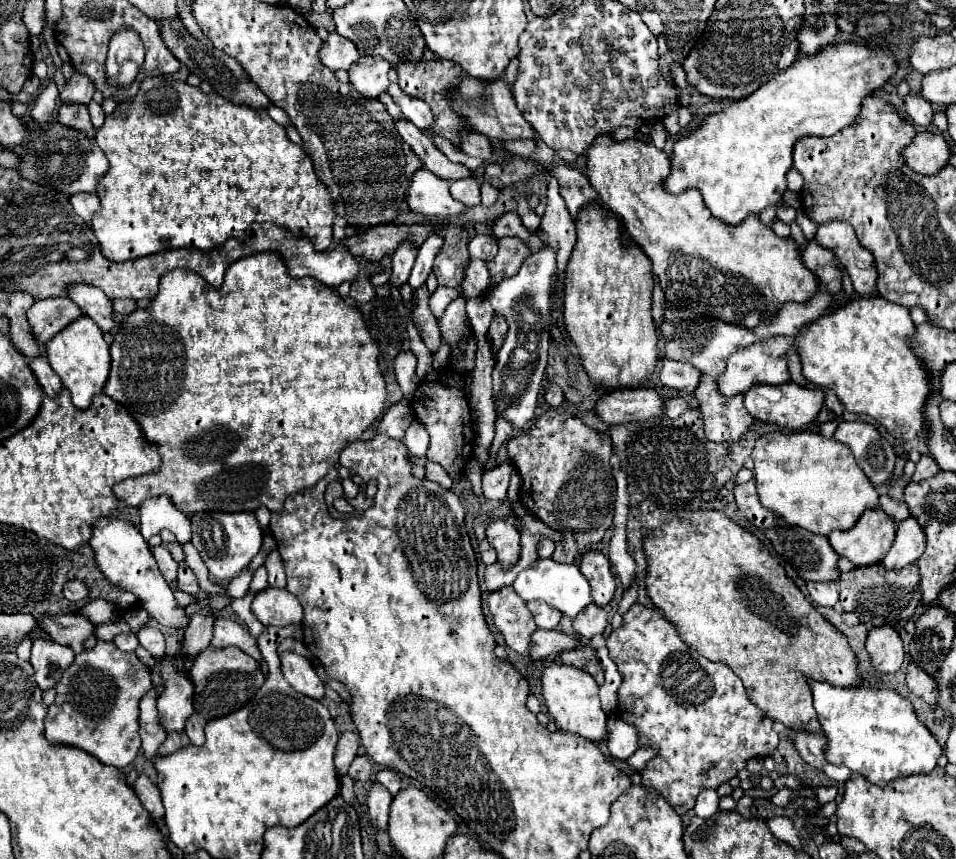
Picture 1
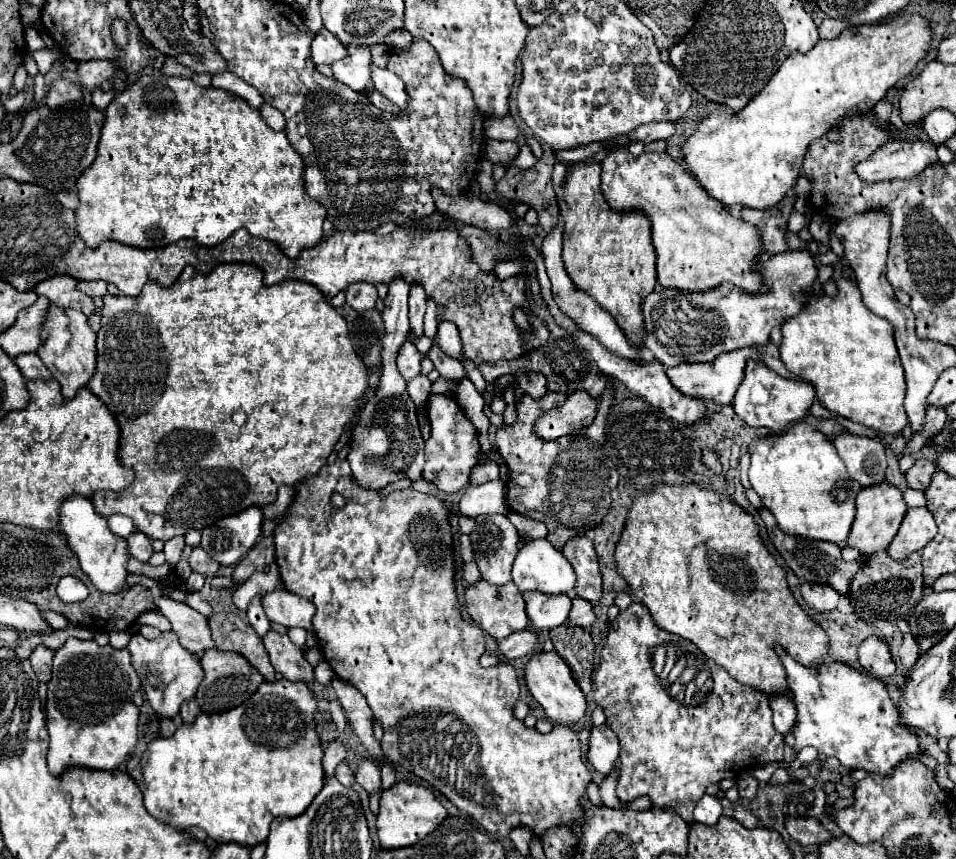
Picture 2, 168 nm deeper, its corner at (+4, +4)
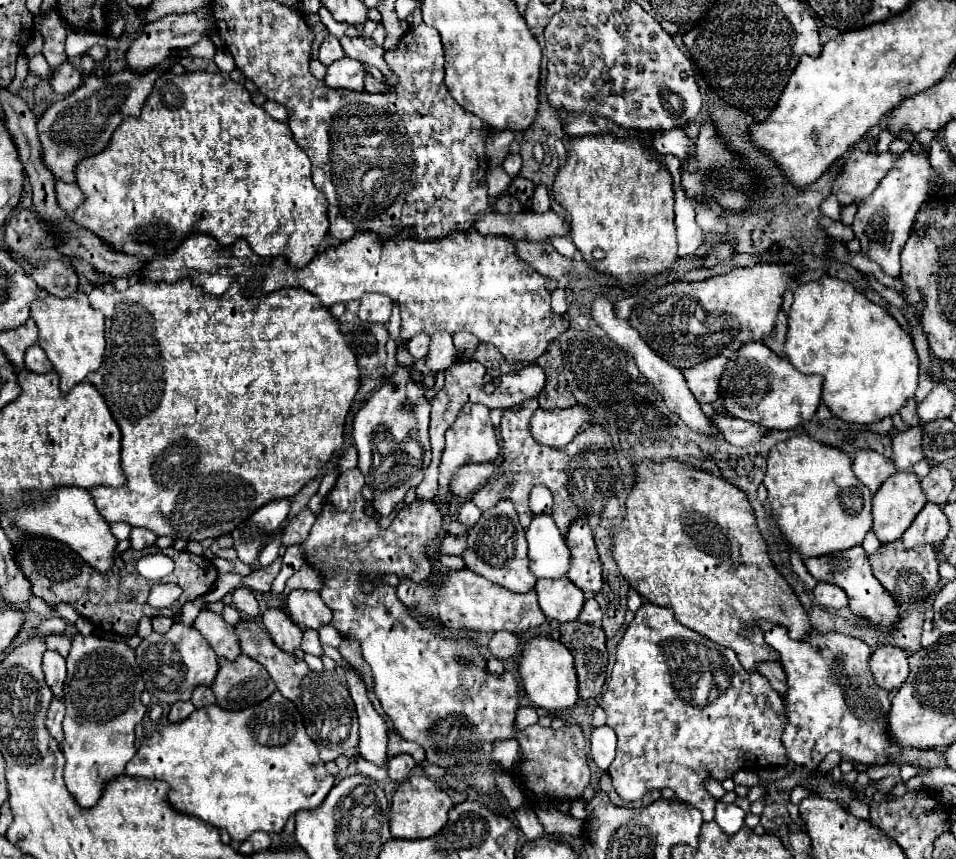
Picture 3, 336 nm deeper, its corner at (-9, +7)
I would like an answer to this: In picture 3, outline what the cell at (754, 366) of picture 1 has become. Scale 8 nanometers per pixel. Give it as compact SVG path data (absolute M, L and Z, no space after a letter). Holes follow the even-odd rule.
M716 356L716 358L710 358L710 360L694 366L694 368L682 370L690 392L694 394L694 398L700 404L712 404L722 398L720 380L726 372L726 366L728 366L728 358Z

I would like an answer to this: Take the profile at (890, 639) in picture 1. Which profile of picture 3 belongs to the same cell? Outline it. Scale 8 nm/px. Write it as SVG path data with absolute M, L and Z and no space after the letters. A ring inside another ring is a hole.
M878 646L872 652L870 668L882 688L896 690L908 678L908 656L898 646Z

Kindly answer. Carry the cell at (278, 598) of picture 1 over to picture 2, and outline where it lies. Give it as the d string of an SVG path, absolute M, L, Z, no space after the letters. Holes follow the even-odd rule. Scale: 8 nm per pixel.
M285 589L267 593L263 597L263 609L271 621L281 623L287 629L289 627L309 629L311 619L315 615L315 607L309 599L293 595L291 591Z

